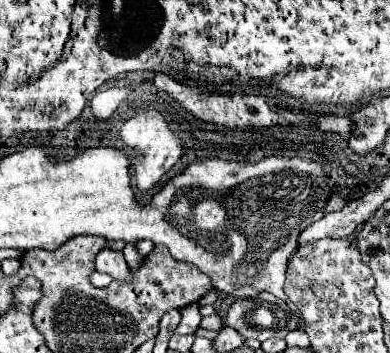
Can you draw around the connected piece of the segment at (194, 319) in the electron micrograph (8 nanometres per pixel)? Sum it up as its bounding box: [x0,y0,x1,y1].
[174,304,200,334]

